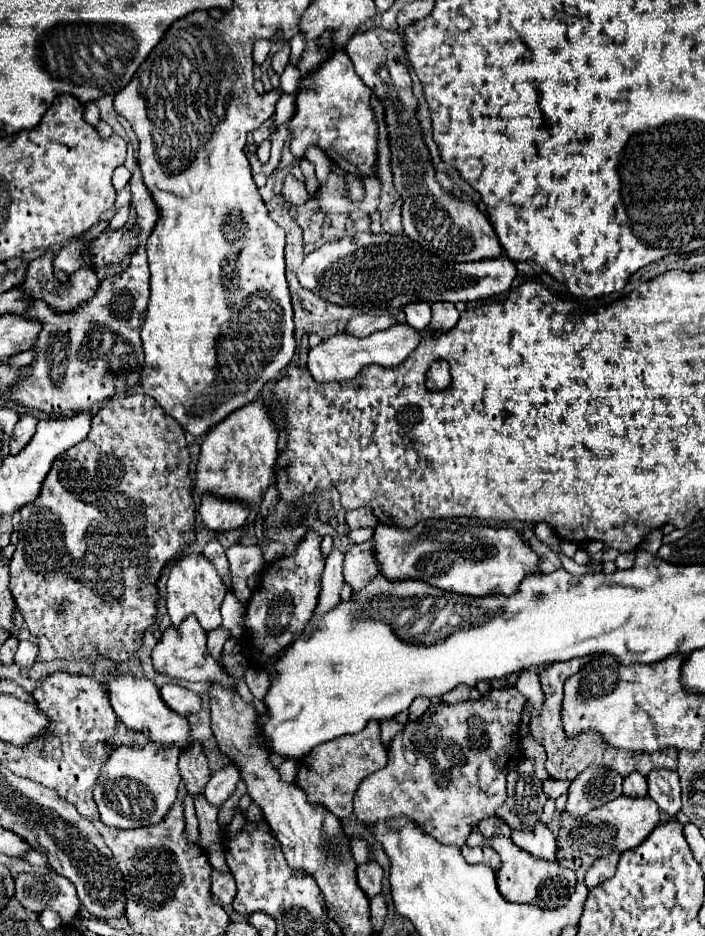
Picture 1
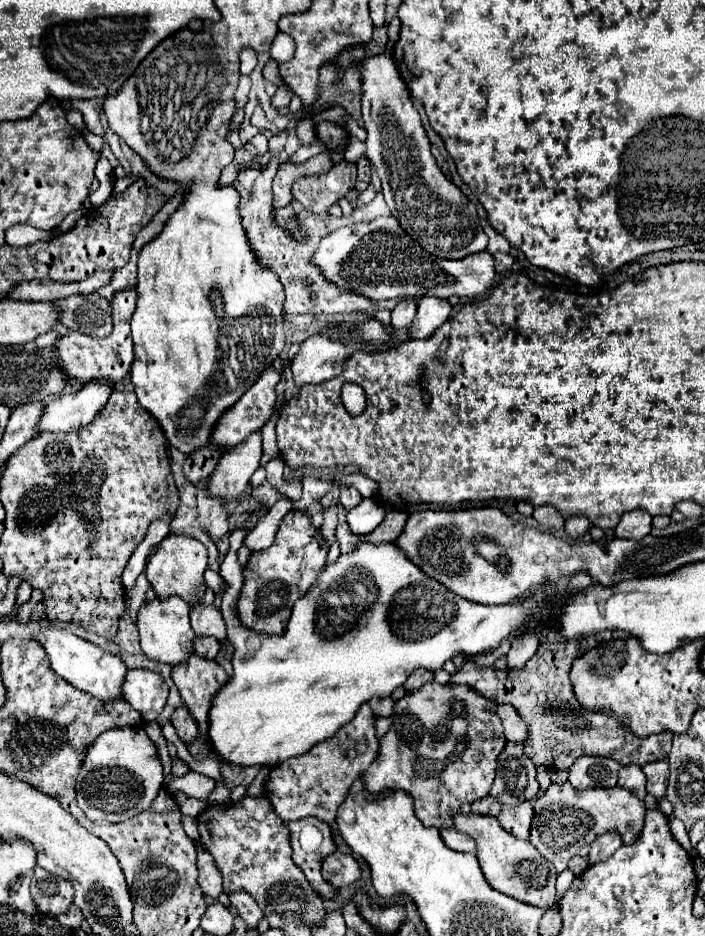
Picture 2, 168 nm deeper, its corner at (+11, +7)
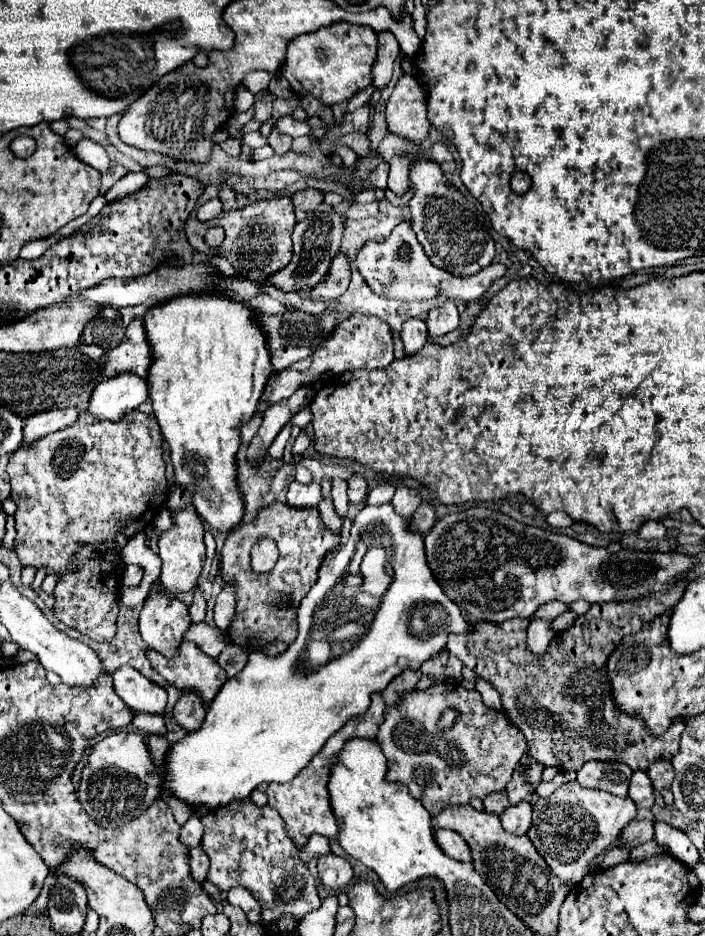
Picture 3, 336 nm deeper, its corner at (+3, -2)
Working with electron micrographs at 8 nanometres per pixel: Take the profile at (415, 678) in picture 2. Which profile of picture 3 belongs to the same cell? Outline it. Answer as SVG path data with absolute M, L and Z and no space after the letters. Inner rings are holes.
M444 649L444 653L438 653L436 657L430 657L428 661L424 661L424 665L420 667L420 671L428 673L428 675L434 675L438 681L444 681L446 679L446 675L444 675L446 661L448 661L448 651Z

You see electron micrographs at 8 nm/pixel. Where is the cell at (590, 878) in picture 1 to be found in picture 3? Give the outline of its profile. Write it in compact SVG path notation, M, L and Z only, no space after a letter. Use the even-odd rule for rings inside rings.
M644 819L644 821L632 821L620 835L620 845L630 845L630 847L636 847L644 841L650 841L654 837L654 823L656 821L650 821L650 819Z

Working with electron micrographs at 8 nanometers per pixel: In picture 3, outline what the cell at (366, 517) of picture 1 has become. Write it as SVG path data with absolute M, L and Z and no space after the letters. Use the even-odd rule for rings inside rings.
M352 475L348 479L348 499L352 505L360 505L366 499L368 493L368 483L362 475Z

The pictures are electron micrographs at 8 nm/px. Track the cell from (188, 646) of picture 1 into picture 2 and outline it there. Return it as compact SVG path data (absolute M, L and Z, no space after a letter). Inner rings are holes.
M170 596L166 600L154 600L144 604L138 612L138 630L140 630L142 652L150 660L176 666L194 654L196 634L190 628L190 606L180 596Z

